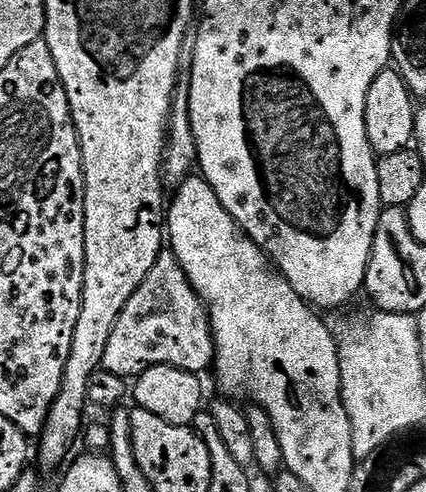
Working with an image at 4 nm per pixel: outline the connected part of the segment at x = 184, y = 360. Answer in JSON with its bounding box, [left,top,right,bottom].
[102,256,215,380]

